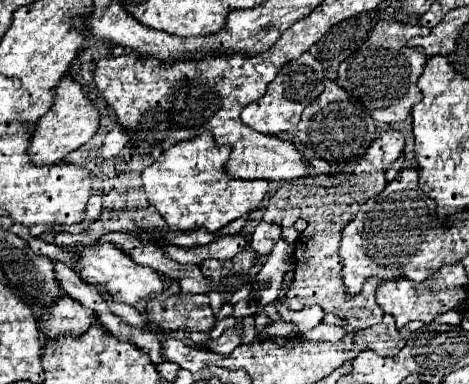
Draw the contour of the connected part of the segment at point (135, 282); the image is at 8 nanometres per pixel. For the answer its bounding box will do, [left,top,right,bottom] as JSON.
[75,243,179,305]

